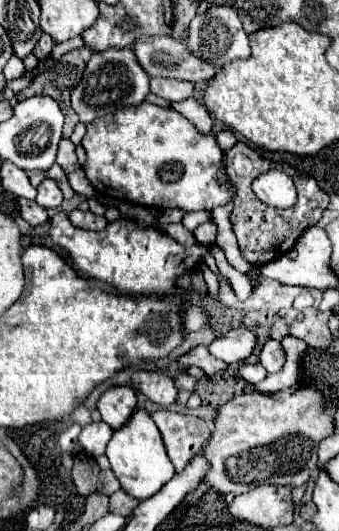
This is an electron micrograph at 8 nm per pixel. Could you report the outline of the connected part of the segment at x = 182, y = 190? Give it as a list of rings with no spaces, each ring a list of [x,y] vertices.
[[[140,103],[136,107],[124,107],[116,113],[100,117],[86,127],[82,147],[86,149],[86,177],[106,197],[118,201],[130,201],[146,207],[180,207],[184,211],[212,211],[218,205],[234,199],[234,187],[230,187],[228,175],[222,169],[222,151],[214,141],[214,135],[202,135],[196,127],[172,107],[156,107]]]

